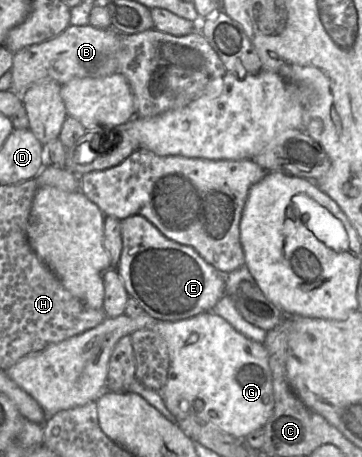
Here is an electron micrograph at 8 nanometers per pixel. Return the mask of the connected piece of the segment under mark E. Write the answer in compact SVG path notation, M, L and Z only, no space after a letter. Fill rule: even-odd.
M141 215L120 220L122 251L116 270L129 297L134 298L149 316L162 321L179 321L211 311L225 295L223 273L208 263L193 247L179 244L165 237L156 226Z

